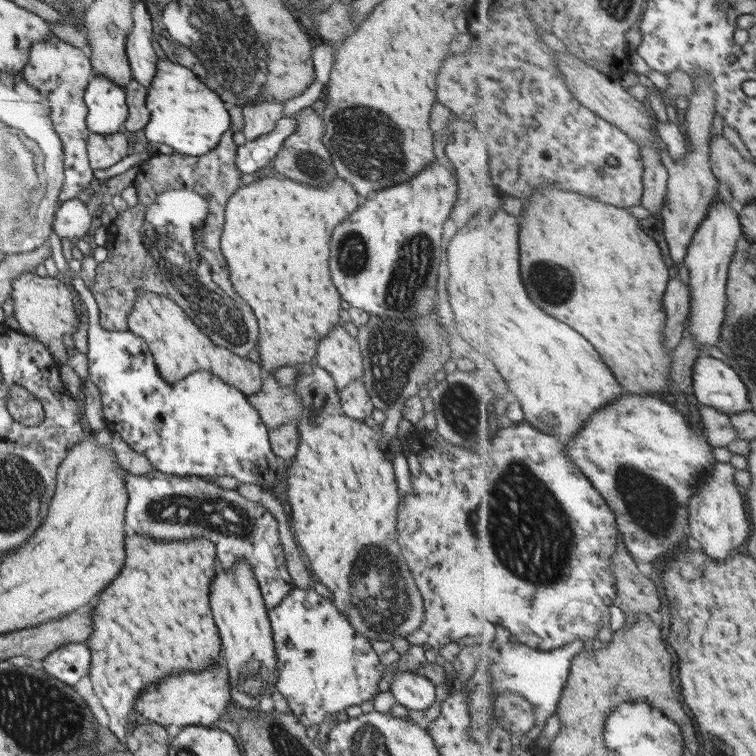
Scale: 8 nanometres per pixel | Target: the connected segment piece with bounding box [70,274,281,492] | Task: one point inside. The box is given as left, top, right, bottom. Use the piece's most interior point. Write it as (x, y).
(199, 426)

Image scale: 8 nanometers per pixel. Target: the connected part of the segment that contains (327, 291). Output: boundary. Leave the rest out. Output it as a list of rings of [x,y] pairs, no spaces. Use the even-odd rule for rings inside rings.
[[[283,176],[263,177],[242,185],[228,198],[224,208],[219,250],[229,268],[233,292],[253,308],[257,318],[259,338],[255,348],[264,373],[275,372],[281,366],[313,363],[317,342],[337,325],[341,298],[329,280],[329,238],[333,228],[345,220],[359,204],[359,196],[343,178],[333,178],[331,184],[309,188],[301,182]]]

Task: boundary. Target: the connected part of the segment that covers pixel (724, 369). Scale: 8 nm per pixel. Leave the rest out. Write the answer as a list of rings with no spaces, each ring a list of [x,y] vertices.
[[[702,354],[693,368],[694,395],[701,405],[737,414],[752,410],[750,390],[730,364]]]

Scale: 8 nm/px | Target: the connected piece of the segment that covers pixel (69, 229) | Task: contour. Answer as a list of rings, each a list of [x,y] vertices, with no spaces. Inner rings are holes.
[[[77,198],[62,202],[54,212],[52,230],[59,237],[74,241],[81,238],[95,218],[95,209],[91,209]]]

